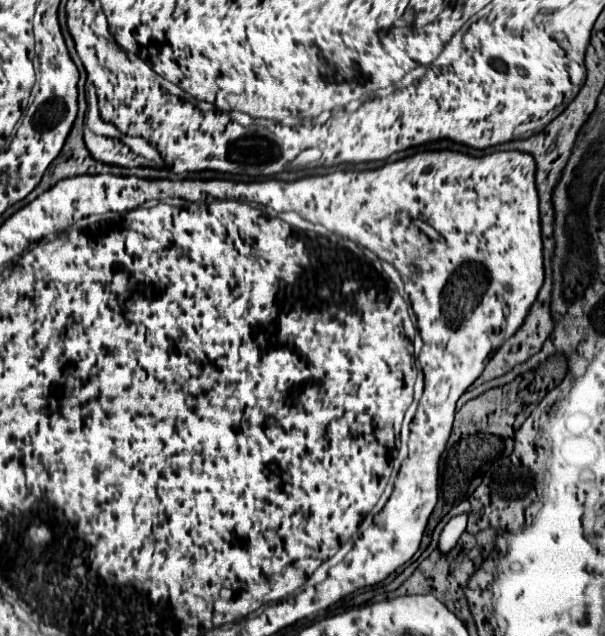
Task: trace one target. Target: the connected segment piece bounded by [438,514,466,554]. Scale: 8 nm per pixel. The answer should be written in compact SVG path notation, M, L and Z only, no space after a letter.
M466 514L454 516L454 518L446 524L446 528L442 530L442 534L440 534L440 544L438 544L438 546L440 546L440 552L442 552L442 554L444 554L444 552L450 552L464 530L466 530Z

